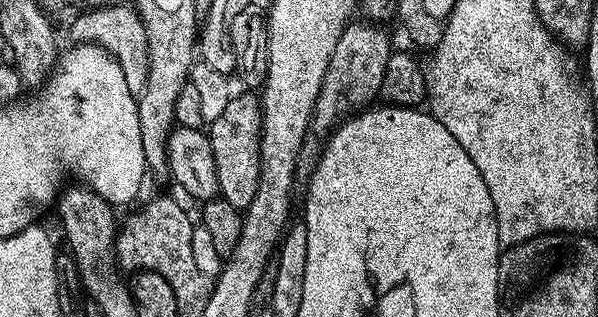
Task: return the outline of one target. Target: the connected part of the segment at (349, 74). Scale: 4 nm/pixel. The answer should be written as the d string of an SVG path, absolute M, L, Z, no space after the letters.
M372 24L363 25L345 26L342 36L338 36L338 44L334 44L328 67L322 76L320 91L316 96L315 109L312 111L310 126L313 131L316 129L318 133L327 135L335 130L342 120L363 111L371 103L368 101L372 97L375 99L380 93L382 76L390 53L388 38L380 31L383 29Z

